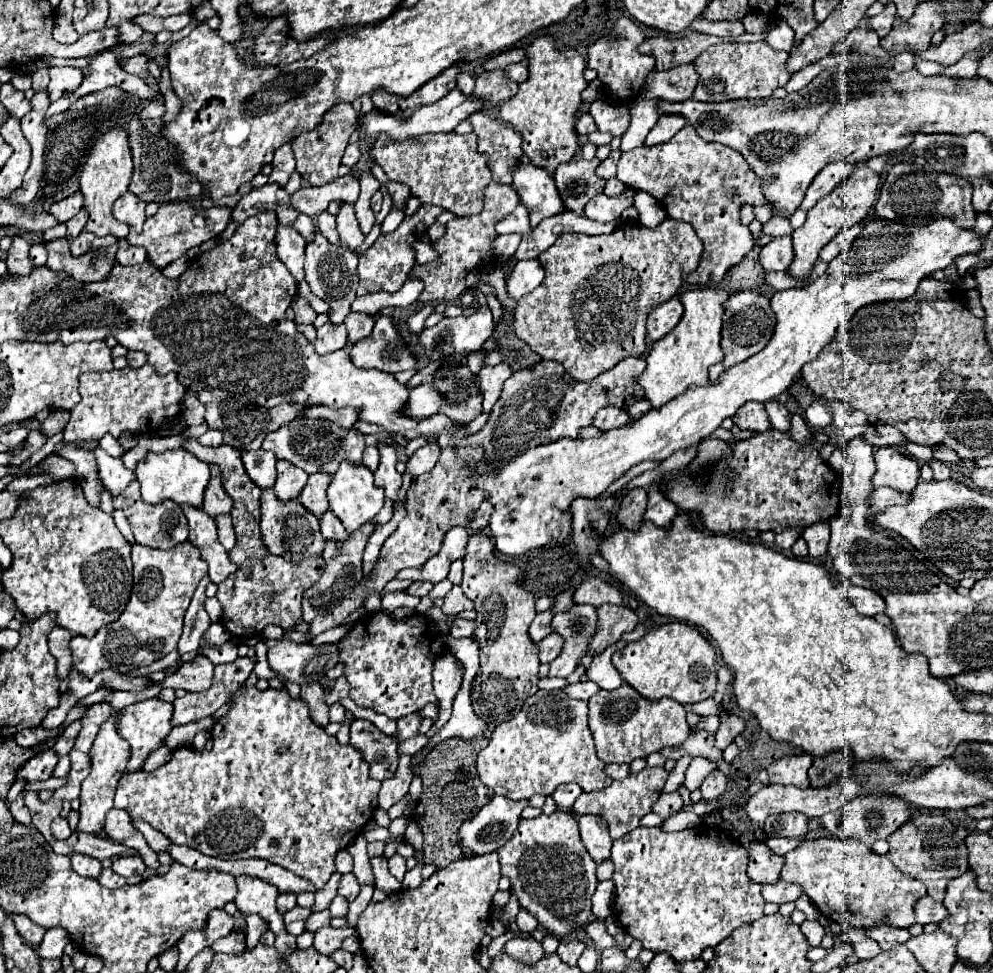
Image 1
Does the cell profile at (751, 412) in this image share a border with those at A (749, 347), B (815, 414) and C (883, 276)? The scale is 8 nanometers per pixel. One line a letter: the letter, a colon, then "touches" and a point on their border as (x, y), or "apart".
A: apart
B: apart
C: touches (745, 404)

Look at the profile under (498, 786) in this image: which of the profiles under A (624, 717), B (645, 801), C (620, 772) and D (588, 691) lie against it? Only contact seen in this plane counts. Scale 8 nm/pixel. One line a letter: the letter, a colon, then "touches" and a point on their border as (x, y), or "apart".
A: touches (593, 736)
B: touches (598, 790)
C: touches (607, 774)
D: touches (574, 698)

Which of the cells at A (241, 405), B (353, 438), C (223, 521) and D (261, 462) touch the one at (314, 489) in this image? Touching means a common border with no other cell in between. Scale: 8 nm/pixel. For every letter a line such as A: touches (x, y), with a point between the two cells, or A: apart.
A: apart
B: touches (321, 472)
C: apart
D: apart

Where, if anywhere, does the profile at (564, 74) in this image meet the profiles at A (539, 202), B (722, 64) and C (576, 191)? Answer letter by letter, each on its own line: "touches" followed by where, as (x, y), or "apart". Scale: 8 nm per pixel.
A: touches (538, 166)
B: apart
C: touches (560, 164)

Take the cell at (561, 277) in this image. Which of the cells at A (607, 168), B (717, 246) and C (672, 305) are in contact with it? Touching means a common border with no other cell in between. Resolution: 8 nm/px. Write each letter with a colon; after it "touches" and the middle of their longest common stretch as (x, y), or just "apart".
A: apart
B: touches (698, 238)
C: touches (652, 311)

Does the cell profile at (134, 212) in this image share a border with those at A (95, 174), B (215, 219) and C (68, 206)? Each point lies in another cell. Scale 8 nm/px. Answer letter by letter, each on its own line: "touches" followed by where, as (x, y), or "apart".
A: touches (114, 216)
B: touches (142, 227)
C: apart

